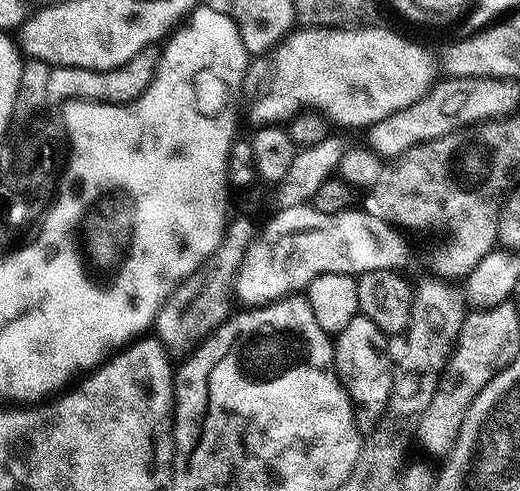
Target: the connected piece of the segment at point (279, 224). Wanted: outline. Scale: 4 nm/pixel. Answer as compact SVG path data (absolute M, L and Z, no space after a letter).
M306 205L280 209L265 223L265 228L254 234L249 247L243 253L243 259L233 278L232 294L245 309L265 307L268 303L276 303L286 295L304 292L315 277L323 273L343 273L354 277L361 276L371 270L397 269L405 259L405 243L401 240L402 232L391 224L371 217L365 210L346 209L335 213L323 213L316 206Z

